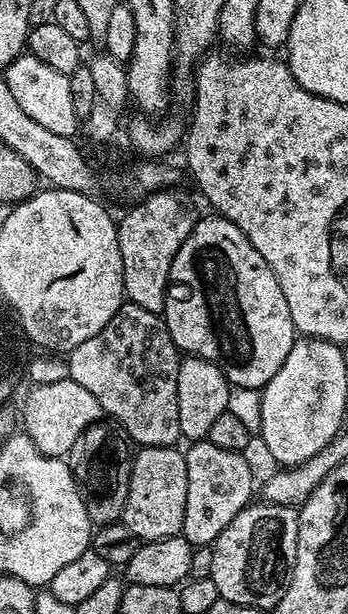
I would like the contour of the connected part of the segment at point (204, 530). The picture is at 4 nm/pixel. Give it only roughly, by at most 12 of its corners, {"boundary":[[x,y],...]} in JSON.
{"boundary":[[186,450],[182,537],[211,546],[253,501],[241,451]]}

